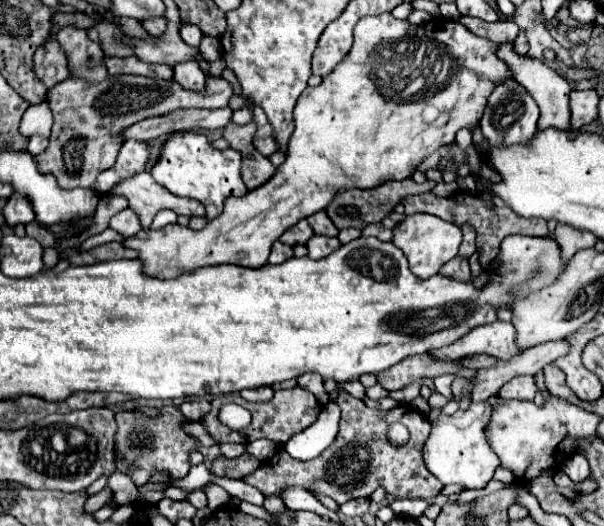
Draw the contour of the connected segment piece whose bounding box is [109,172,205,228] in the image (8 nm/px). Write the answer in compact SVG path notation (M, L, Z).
M139 172L123 182L115 184L111 188L113 196L125 196L129 200L129 208L137 212L141 226L149 228L155 214L163 208L173 210L175 214L185 214L185 216L205 216L205 208L201 202L193 198L179 198L171 194L167 188L159 186L149 172Z

